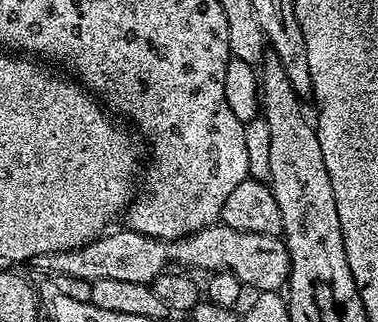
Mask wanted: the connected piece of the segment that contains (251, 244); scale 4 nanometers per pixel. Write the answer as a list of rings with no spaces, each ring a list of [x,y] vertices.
[[[221,223],[209,225],[190,237],[175,241],[157,241],[154,237],[140,235],[125,227],[119,229],[119,233],[107,231],[84,247],[76,247],[72,251],[40,255],[36,258],[36,265],[62,277],[75,277],[83,283],[96,279],[121,279],[127,283],[150,285],[171,266],[185,267],[190,271],[228,271],[236,275],[243,286],[250,288],[251,285],[254,291],[278,291],[290,280],[290,256],[281,236],[236,231]]]

